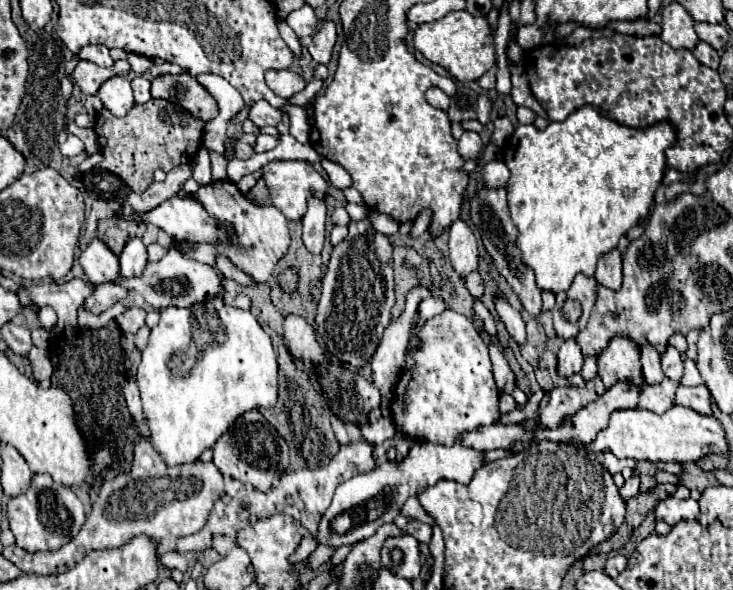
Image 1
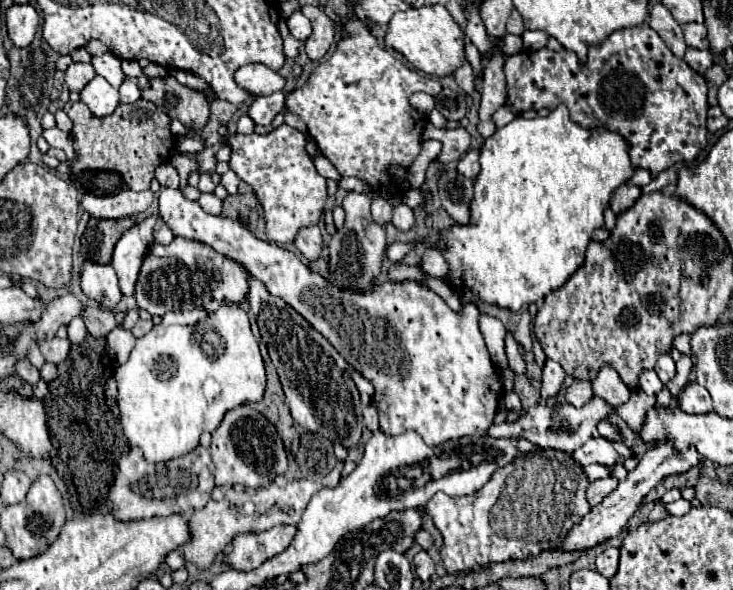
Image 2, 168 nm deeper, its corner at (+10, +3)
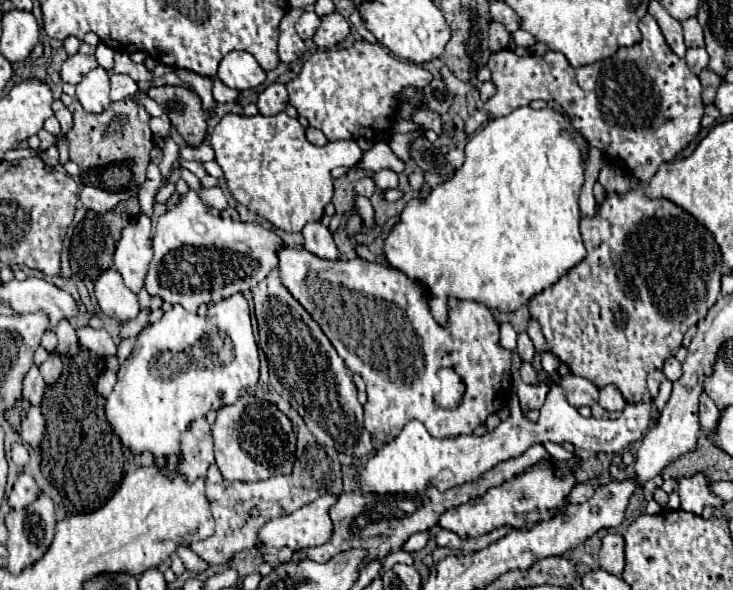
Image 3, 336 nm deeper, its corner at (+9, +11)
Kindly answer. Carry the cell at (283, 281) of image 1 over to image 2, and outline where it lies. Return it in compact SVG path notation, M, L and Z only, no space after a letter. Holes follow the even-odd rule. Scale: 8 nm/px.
M178 189L160 191L160 217L174 235L210 245L216 253L238 261L250 273L250 277L262 281L274 297L280 297L290 307L294 307L316 331L320 331L338 349L338 353L356 371L370 379L376 389L372 403L378 409L382 433L402 435L414 429L430 447L438 447L458 437L486 435L496 415L498 399L502 395L502 383L478 329L478 309L474 303L466 303L462 313L454 313L432 289L422 287L416 281L374 285L366 293L340 291L324 277L314 275L292 251L282 249L276 243L260 241L234 219L206 213L198 201L186 199Z

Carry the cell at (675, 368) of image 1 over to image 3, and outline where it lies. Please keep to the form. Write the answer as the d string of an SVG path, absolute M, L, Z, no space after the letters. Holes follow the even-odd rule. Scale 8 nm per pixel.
M669 357L665 361L665 367L663 367L663 373L669 381L677 381L681 377L681 363L675 359L675 357Z

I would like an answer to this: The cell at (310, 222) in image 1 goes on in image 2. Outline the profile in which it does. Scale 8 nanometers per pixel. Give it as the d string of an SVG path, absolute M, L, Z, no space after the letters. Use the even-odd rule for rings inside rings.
M318 225L302 227L298 231L298 235L296 235L294 245L306 259L310 259L310 261L318 259L320 257L320 249L322 249L322 235L320 235Z

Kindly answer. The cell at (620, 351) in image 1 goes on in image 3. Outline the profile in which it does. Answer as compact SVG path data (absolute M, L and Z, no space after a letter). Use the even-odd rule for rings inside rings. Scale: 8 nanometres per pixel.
M607 385L601 389L601 395L599 395L599 405L605 409L605 411L623 411L623 407L627 405L623 395L619 393L619 389L615 385Z

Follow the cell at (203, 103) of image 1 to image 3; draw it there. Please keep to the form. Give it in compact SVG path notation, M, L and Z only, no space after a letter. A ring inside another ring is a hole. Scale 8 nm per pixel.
M151 87L147 91L165 111L171 125L179 131L187 145L197 147L205 141L207 123L201 99L193 89L187 87Z

